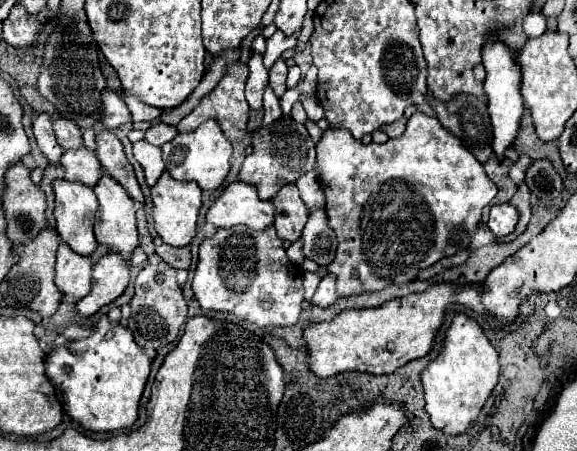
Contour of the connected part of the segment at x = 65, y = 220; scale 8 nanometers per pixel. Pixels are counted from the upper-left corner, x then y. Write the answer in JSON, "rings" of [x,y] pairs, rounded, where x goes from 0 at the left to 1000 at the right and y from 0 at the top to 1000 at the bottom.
{"rings":[[[95,397],[95,463],[99,512],[109,539],[116,539],[137,565],[158,565],[168,548],[161,525],[161,481],[168,468],[168,437],[158,415],[123,406],[116,397]]]}

